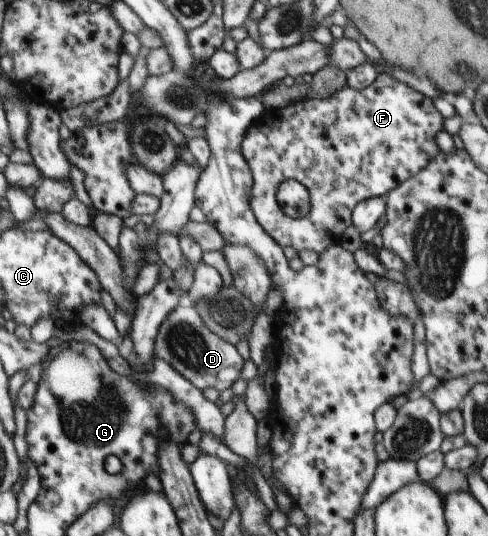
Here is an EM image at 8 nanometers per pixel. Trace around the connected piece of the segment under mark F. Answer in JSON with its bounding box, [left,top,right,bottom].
[240,73,444,255]

